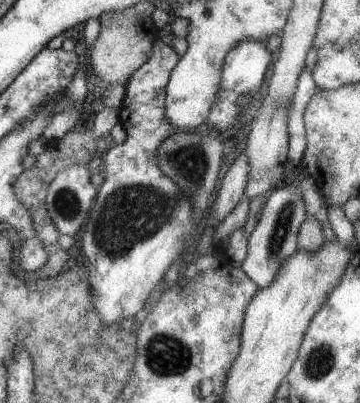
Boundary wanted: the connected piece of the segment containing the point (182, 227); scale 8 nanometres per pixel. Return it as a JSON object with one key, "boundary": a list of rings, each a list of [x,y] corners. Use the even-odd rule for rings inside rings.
{"boundary":[[[158,37],[153,43],[150,59],[146,60],[125,85],[125,96],[118,108],[119,123],[126,132],[126,140],[106,151],[102,156],[104,182],[97,190],[96,201],[82,232],[82,255],[89,271],[94,296],[94,305],[99,311],[102,323],[113,324],[119,319],[135,316],[143,309],[154,287],[163,281],[164,275],[182,255],[184,248],[198,237],[197,215],[190,196],[167,175],[162,173],[157,162],[157,153],[162,142],[175,131],[165,116],[166,86],[171,71],[180,61],[180,56]]]}

